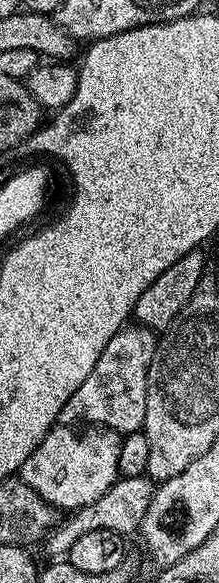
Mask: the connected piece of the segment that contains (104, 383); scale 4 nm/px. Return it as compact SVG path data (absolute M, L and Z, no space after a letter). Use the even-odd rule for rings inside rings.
M140 324L126 325L124 330L111 336L107 348L103 348L103 356L99 356L95 368L91 368L91 376L79 384L63 408L60 421L73 424L84 419L86 423L105 426L122 436L142 429L147 412L147 372L151 368L158 341L154 331ZM84 414L85 418L81 418Z

